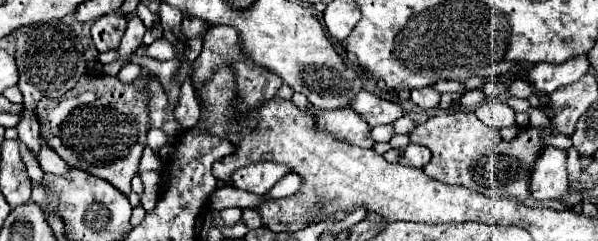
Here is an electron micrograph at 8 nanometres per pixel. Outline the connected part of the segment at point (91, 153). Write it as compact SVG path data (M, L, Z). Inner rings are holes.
M84 73L72 91L58 99L40 99L36 107L36 117L40 121L40 135L52 151L56 151L72 169L86 171L90 175L102 177L120 189L124 195L130 193L130 179L138 173L138 163L146 147L146 133L150 125L148 101L150 101L150 75L146 79L138 77L134 83L122 83L118 77L108 77L104 73ZM138 81L144 85L138 87Z

